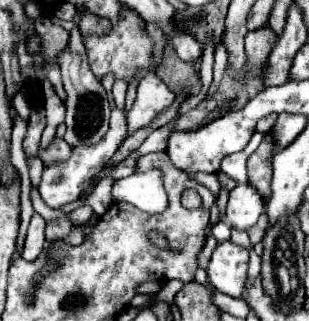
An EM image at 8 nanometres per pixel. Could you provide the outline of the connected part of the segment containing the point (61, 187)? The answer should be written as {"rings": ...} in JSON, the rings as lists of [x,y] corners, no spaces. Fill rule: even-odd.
{"rings":[[[115,107],[111,113],[109,131],[101,139],[101,143],[95,143],[93,147],[71,147],[71,155],[67,161],[57,161],[57,163],[45,165],[43,177],[39,183],[39,193],[41,193],[43,201],[53,209],[59,209],[71,201],[77,201],[81,197],[81,193],[89,187],[93,177],[105,167],[105,163],[111,159],[111,155],[117,151],[117,147],[125,141],[125,137],[127,137],[127,111]]]}

